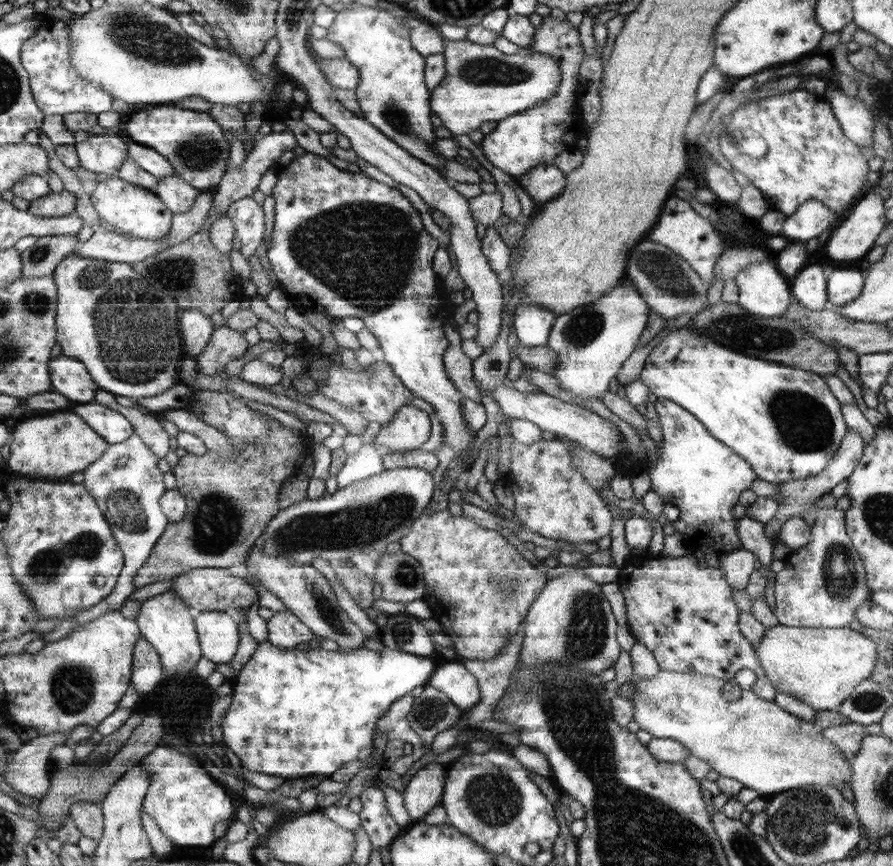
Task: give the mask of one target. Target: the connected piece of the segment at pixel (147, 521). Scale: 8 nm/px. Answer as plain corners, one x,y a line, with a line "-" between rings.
132,434
124,442
110,444
107,453
84,470
82,484
88,486
92,494
96,494
95,501
100,502
100,510
104,510
104,516
111,524
111,531
114,532
116,542
123,551
126,564
123,566
118,584
107,598
86,610
81,610
74,616
77,623
73,630
79,629
87,622
92,622
108,611
120,610
136,589
133,584
135,574
151,556
152,549
163,537
170,524
170,520
166,520
162,507
162,496
166,488
162,482
162,472
158,470
158,460
160,460
158,455
143,442
143,439

